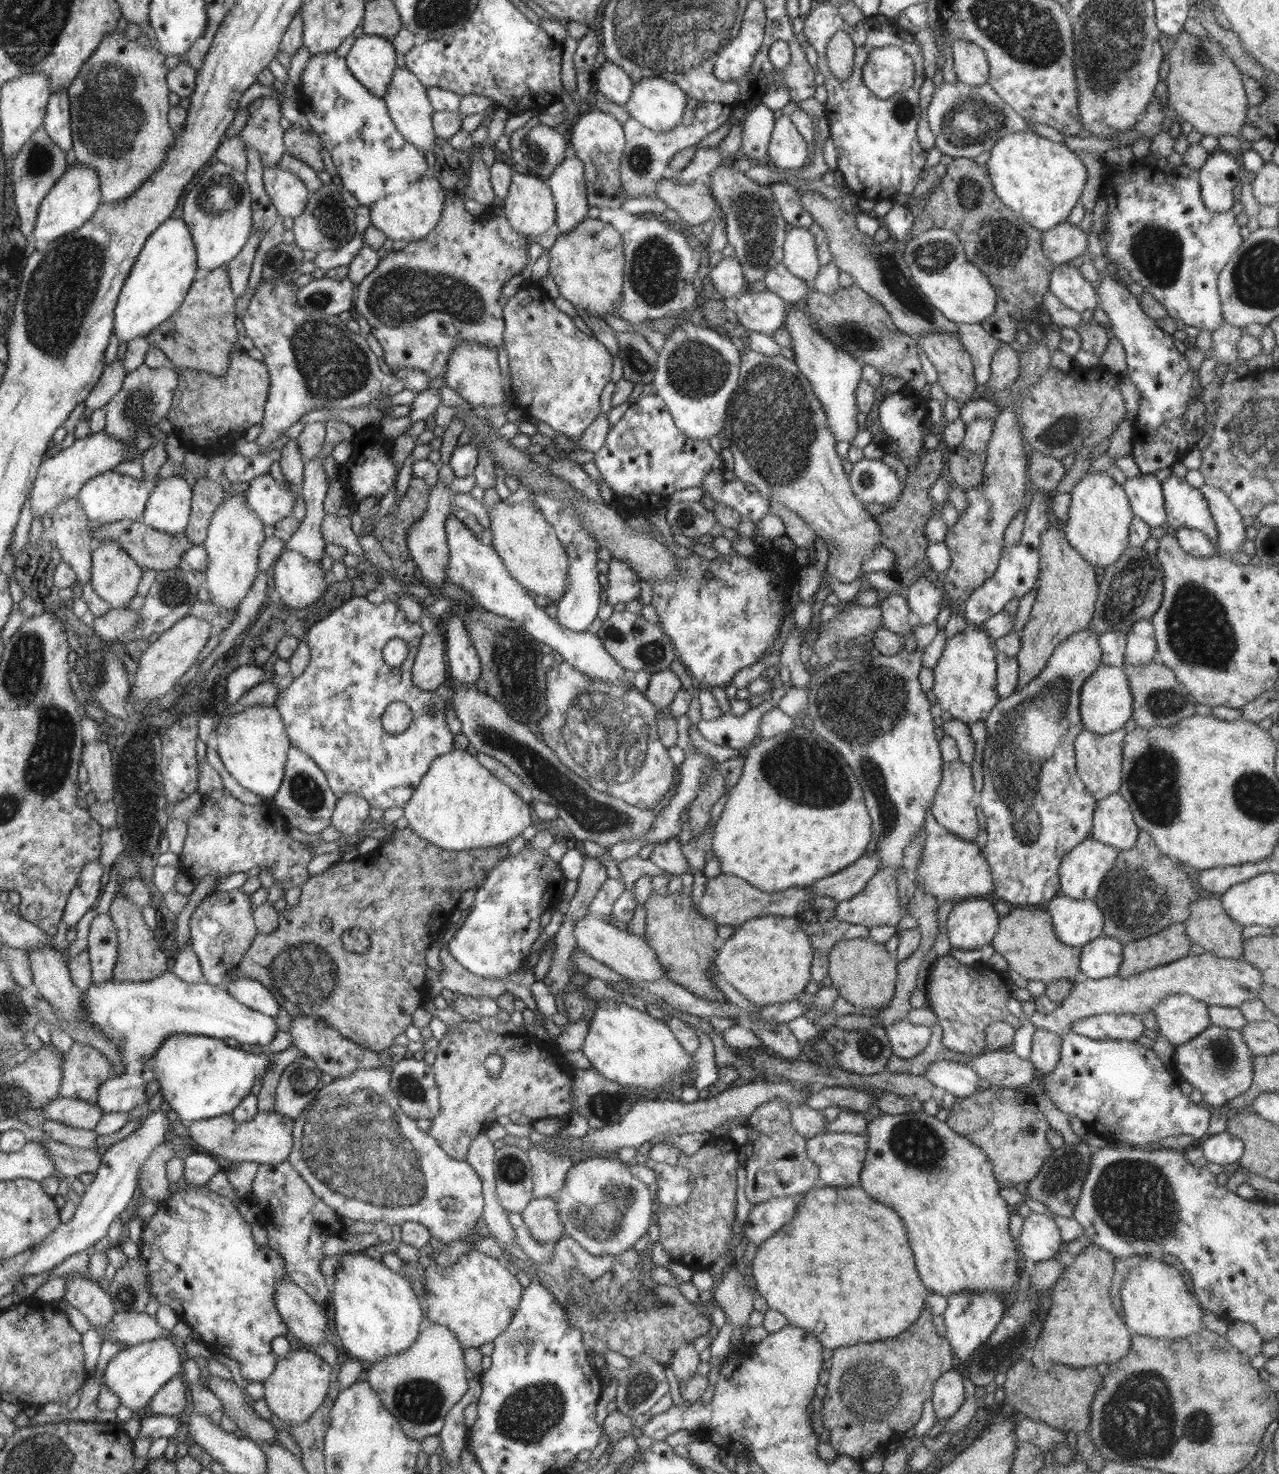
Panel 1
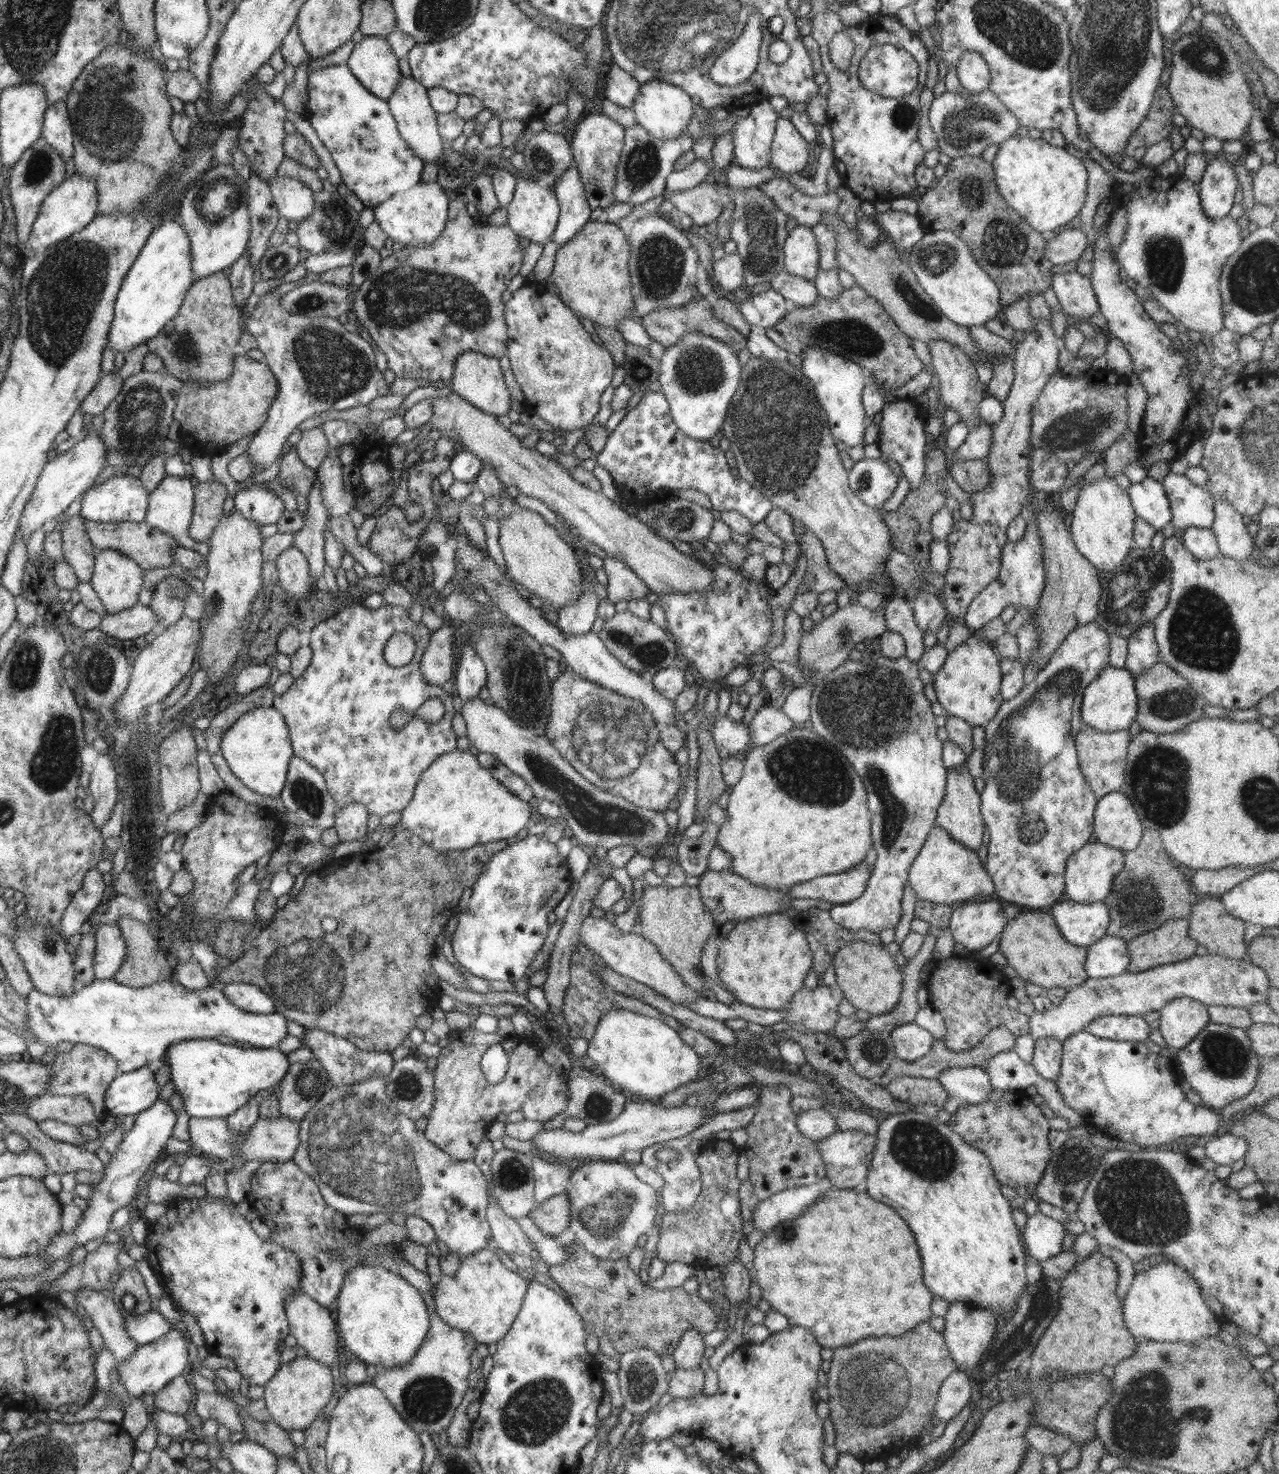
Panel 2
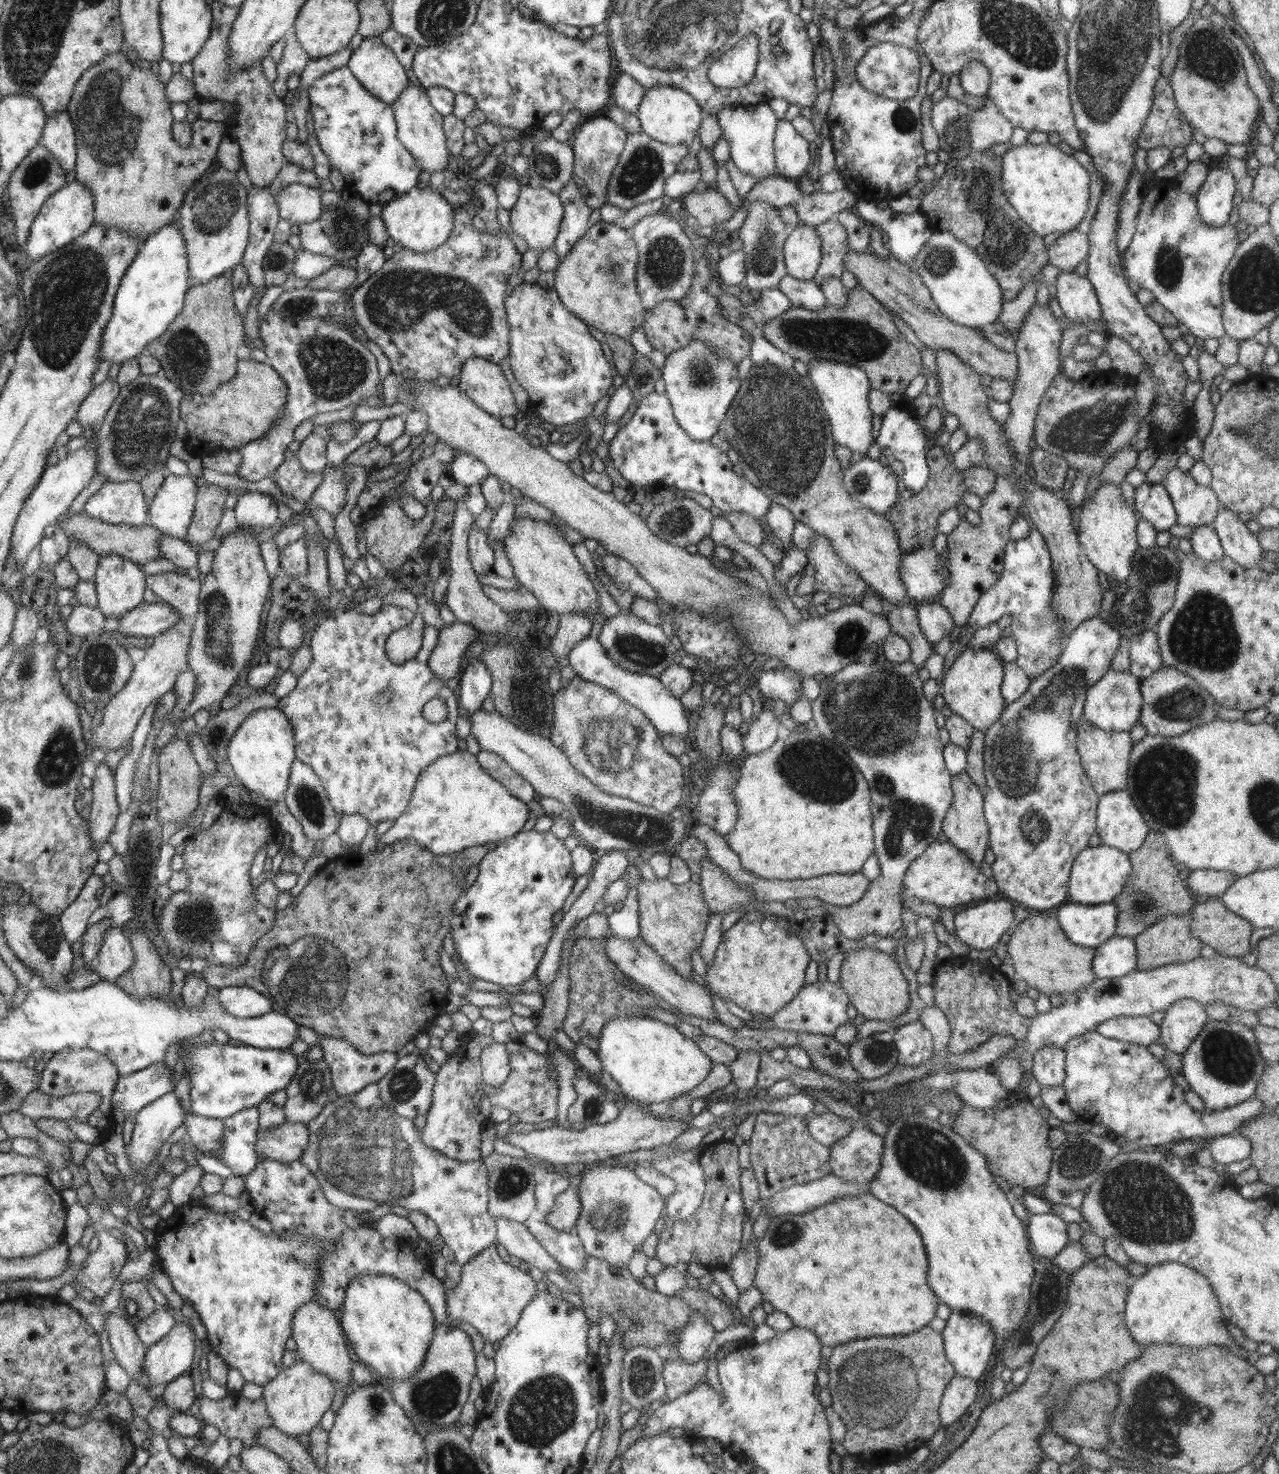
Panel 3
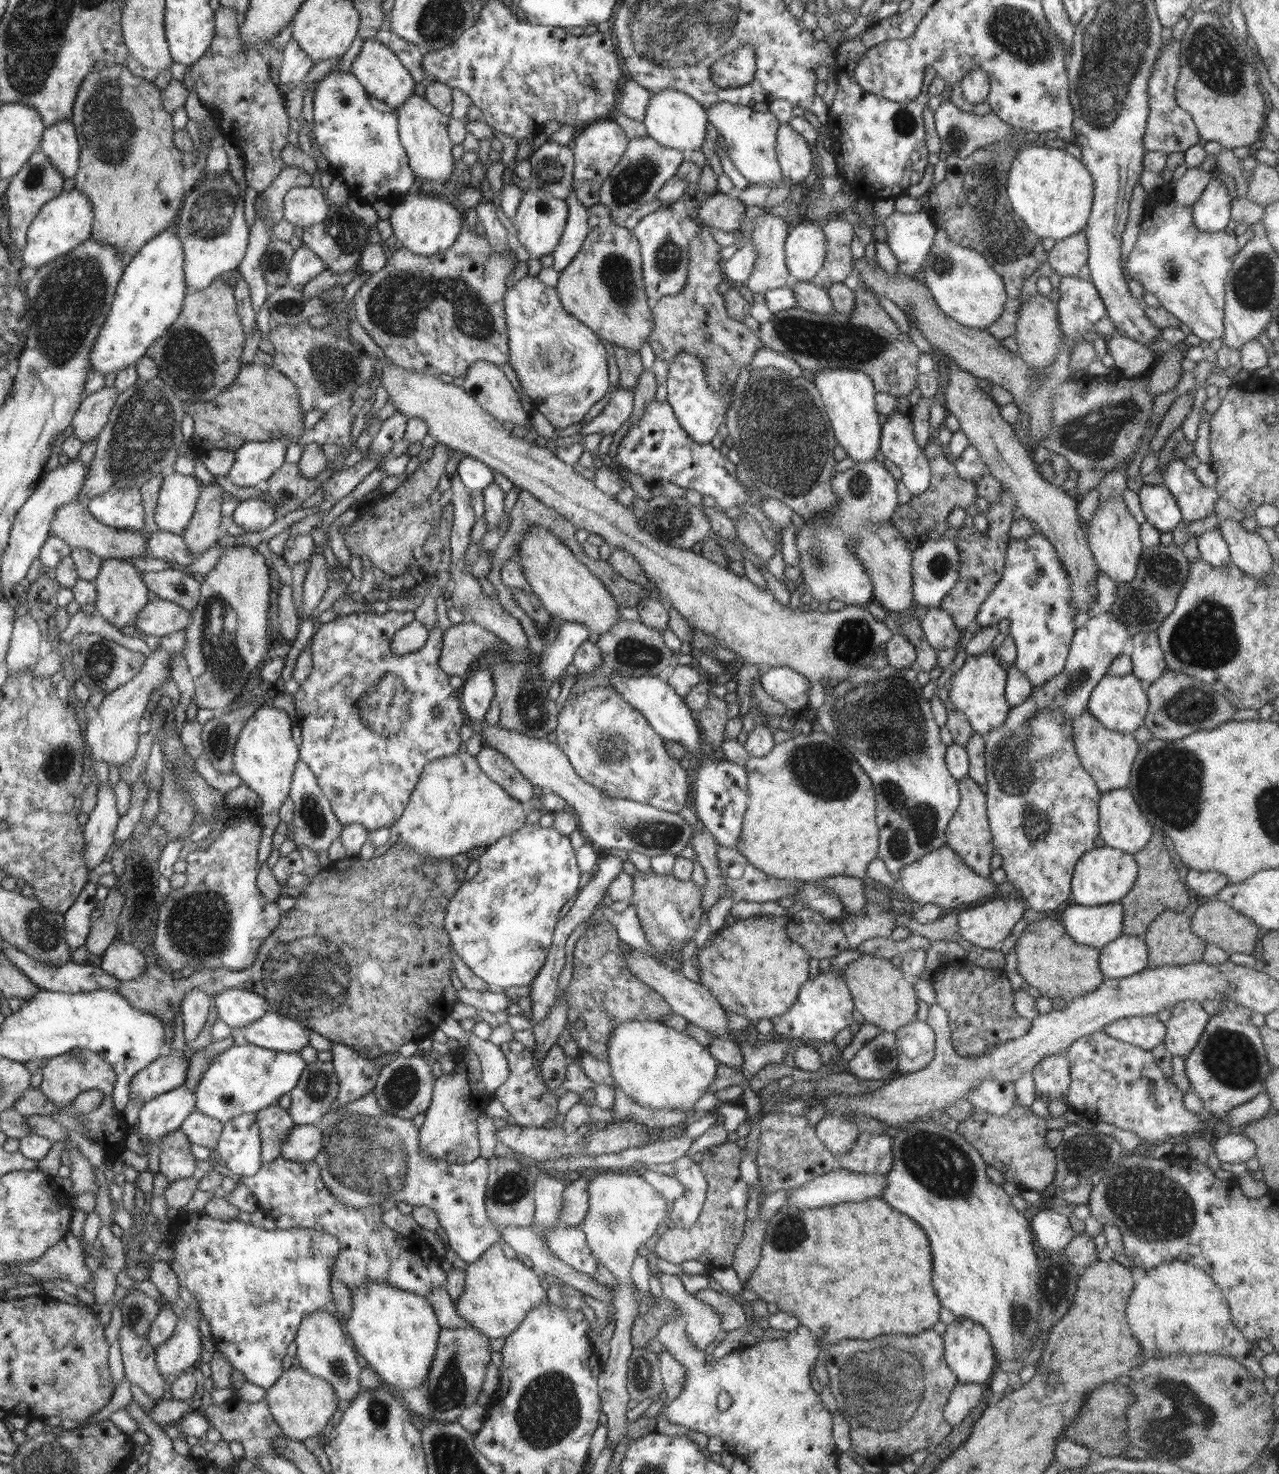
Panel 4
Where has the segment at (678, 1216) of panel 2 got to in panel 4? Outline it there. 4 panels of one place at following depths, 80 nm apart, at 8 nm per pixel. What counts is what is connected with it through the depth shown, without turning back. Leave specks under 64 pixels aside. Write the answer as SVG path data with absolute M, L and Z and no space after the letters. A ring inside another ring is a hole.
M728 1140L702 1152L699 1165L707 1180L707 1193L698 1220L690 1229L667 1228L656 1244L656 1256L672 1265L681 1265L683 1261L700 1261L708 1270L732 1266L738 1244L742 1241L749 1191L740 1176L741 1158L740 1146Z

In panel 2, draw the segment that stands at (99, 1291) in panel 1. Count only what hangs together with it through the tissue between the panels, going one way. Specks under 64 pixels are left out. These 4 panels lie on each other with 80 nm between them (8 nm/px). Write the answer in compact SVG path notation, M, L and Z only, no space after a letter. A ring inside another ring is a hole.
M84 1288L75 1292L76 1304L84 1307L86 1315L100 1332L104 1345L110 1350L117 1363L125 1361L139 1347L124 1329L125 1318L120 1306L114 1305L107 1293Z

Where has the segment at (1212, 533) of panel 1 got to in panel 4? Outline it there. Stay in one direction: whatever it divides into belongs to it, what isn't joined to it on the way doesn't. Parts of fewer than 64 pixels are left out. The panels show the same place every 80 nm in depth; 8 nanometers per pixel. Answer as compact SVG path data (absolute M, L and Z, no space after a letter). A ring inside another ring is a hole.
M1183 458L1172 459L1162 474L1162 484L1172 493L1181 510L1181 521L1190 523L1214 516L1219 494L1196 477Z

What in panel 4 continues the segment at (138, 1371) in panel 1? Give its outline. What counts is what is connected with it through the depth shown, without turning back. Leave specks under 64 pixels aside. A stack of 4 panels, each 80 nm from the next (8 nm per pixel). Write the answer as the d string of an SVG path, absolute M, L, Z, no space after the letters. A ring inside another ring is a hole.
M198 1298L195 1299L197 1305L187 1305L185 1310L178 1311L173 1335L155 1348L155 1365L164 1379L168 1379L168 1376L176 1378L187 1370L194 1370L194 1365L201 1356L202 1336L198 1328L204 1315Z

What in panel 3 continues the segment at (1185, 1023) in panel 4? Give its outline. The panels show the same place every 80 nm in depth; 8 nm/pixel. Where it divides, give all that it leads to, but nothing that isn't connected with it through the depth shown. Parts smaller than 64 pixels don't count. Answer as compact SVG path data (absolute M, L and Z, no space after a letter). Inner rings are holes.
M1185 998L1165 1010L1160 1027L1161 1044L1167 1051L1182 1054L1209 1021L1206 1009L1198 1001Z

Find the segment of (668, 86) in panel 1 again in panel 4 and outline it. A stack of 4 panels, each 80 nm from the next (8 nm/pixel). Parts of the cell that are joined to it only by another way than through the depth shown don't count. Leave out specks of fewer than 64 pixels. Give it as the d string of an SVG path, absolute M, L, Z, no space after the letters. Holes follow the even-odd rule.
M662 90L649 98L643 126L646 127L648 137L668 149L681 150L688 155L703 145L708 121L707 110L688 94L678 90Z

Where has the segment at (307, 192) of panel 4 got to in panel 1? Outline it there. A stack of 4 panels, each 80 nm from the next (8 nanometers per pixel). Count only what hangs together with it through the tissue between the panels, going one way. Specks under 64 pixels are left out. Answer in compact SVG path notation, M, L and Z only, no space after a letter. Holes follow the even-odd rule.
M278 165L273 167L263 167L264 188L276 207L279 217L288 216L288 218L296 218L303 213L306 201L308 200L309 190L306 185L295 174L287 170L282 170Z

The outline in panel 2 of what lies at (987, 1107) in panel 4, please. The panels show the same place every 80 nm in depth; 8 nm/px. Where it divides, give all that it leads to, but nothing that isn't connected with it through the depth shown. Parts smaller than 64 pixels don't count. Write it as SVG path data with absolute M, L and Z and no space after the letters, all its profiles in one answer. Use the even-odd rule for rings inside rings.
M982 1067L944 1069L937 1079L948 1094L966 1103L981 1103L994 1090Z

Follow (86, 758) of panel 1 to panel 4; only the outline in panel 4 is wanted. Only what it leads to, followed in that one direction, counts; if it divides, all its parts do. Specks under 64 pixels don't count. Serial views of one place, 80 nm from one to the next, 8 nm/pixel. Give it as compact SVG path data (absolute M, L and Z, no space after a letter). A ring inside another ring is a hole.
M108 783L97 786L96 808L90 812L89 820L83 827L84 860L93 870L104 861L106 853L115 845L113 839L121 815L117 812L113 789Z

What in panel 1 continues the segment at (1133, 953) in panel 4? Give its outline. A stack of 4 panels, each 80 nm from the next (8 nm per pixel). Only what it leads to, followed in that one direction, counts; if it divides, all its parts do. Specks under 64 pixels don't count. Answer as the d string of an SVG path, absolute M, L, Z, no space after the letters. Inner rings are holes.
M1100 936L1081 947L1080 970L1083 977L1106 978L1117 974L1122 962L1123 944L1117 938Z

